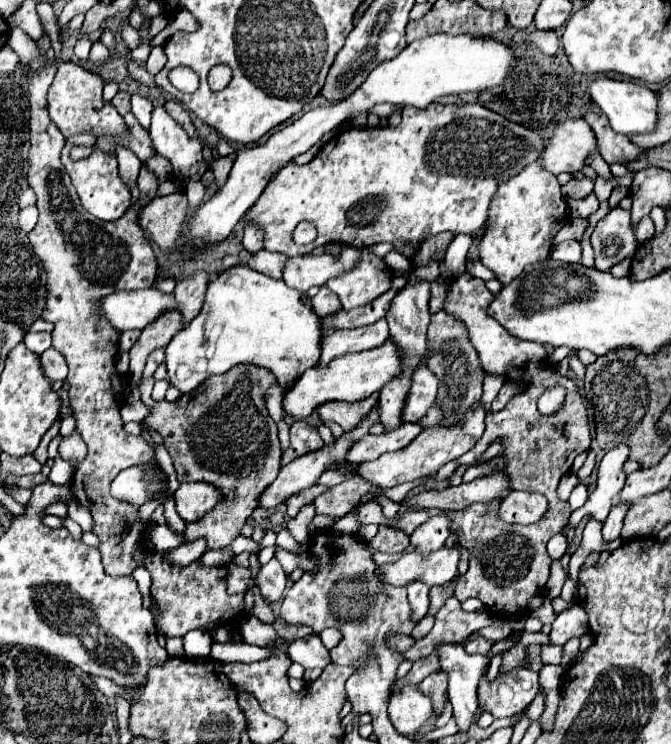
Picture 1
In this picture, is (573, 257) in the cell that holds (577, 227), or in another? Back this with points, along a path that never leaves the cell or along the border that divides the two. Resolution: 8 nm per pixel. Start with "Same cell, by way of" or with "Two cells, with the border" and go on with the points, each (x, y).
Two cells, with the border (554, 244), (566, 242), (569, 240), (576, 240), (579, 242)

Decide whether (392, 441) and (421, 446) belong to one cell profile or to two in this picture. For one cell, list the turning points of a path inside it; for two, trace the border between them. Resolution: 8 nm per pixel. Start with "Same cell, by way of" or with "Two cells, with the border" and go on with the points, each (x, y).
Two cells, with the border (353, 466), (361, 462), (376, 460), (384, 453), (399, 451), (407, 447), (420, 435), (423, 429)

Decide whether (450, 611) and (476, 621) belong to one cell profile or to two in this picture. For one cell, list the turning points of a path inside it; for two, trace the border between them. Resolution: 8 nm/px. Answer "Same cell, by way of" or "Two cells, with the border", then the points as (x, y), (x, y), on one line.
Same cell, by way of (463, 617)

